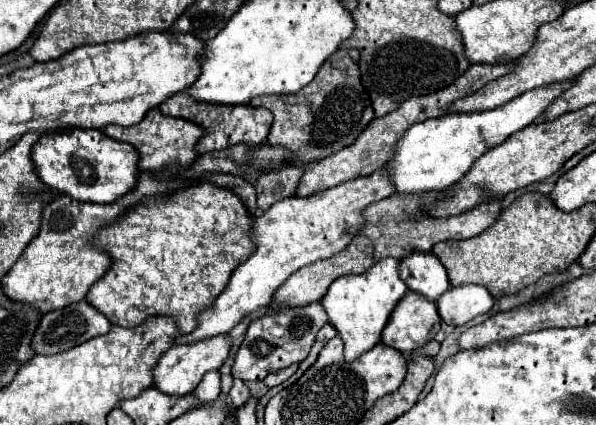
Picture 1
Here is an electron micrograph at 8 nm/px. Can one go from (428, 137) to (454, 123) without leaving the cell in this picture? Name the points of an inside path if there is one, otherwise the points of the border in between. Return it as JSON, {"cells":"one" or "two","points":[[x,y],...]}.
{"cells":"one","points":[[441,132]]}

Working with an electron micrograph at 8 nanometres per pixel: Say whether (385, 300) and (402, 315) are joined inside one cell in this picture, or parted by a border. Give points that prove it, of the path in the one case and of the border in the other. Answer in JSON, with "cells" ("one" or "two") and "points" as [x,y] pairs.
{"cells":"two","points":[[382,341],[382,333],[388,324],[391,312],[397,307],[397,302],[403,298],[408,289]]}

